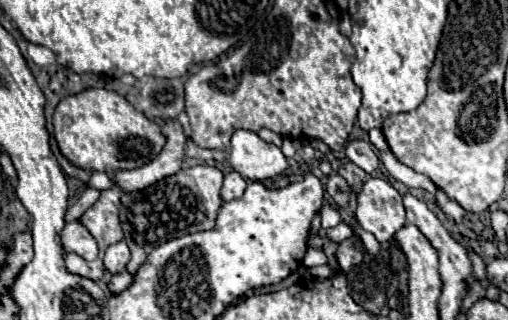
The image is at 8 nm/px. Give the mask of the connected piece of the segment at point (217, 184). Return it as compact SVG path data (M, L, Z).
M196 165L178 171L174 177L156 181L154 185L150 185L150 189L142 189L136 193L122 193L120 223L124 231L124 241L128 243L132 253L126 269L130 273L136 273L152 249L174 237L212 229L218 207L222 205L220 187L222 187L222 171L218 167Z

